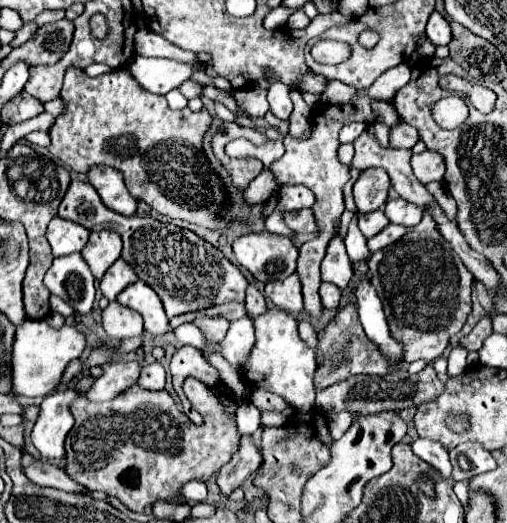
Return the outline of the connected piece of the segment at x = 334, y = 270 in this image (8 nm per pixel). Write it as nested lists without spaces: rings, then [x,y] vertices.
[[[336,237],[328,245],[328,251],[326,251],[326,257],[322,261],[320,273],[322,273],[322,281],[334,283],[340,289],[348,287],[350,277],[352,277],[352,263],[348,259],[348,253],[344,249],[344,241],[340,237]]]

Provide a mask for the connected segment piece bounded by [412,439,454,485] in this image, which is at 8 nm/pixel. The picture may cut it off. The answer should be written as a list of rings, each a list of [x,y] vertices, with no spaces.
[[[416,439],[412,443],[412,453],[416,457],[420,457],[422,461],[426,461],[434,471],[438,471],[438,475],[444,481],[454,485],[454,481],[452,481],[452,463],[448,459],[448,451],[440,443],[430,441],[430,439]]]

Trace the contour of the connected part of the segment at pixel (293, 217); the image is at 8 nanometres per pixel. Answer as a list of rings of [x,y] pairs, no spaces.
[[[310,209],[290,211],[290,213],[284,215],[284,221],[294,233],[318,233],[318,227],[316,227],[316,221],[314,221],[314,213]]]

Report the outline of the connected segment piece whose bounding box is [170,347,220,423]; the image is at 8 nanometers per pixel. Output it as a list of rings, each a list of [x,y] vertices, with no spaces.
[[[180,347],[174,355],[172,355],[172,361],[170,361],[170,373],[172,373],[172,381],[174,381],[174,389],[182,401],[182,411],[186,413],[186,417],[194,423],[200,423],[200,415],[198,411],[192,409],[190,401],[186,399],[184,391],[182,391],[182,385],[184,385],[184,379],[186,377],[194,377],[198,381],[204,381],[206,385],[220,385],[220,377],[218,377],[218,371],[202,357],[202,351],[200,349],[194,349],[194,347]]]

